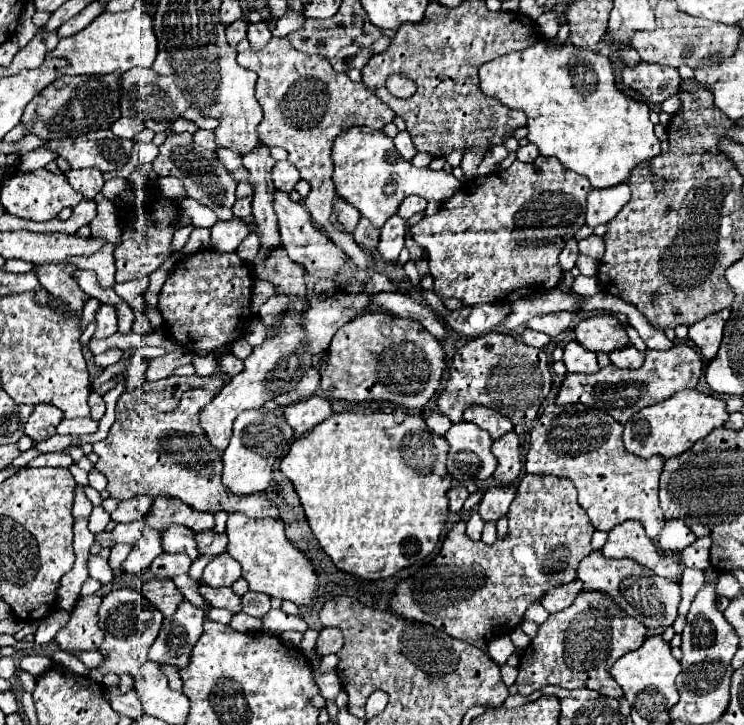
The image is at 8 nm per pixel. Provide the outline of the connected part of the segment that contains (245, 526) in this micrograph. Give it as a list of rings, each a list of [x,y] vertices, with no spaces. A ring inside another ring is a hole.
[[[229,514],[227,520],[227,552],[237,558],[243,568],[243,578],[249,582],[249,588],[255,592],[265,592],[279,600],[291,600],[297,606],[311,604],[317,590],[317,576],[307,560],[295,546],[289,544],[283,532],[281,518],[247,518],[245,514]]]

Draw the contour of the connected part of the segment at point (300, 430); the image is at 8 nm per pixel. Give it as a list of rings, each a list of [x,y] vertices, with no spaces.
[[[311,396],[307,400],[301,400],[297,404],[285,406],[285,420],[293,428],[295,436],[309,432],[317,424],[321,424],[331,414],[331,406],[321,396]]]

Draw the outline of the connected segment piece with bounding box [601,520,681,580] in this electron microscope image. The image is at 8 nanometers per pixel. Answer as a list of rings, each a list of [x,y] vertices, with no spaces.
[[[627,520],[617,524],[609,532],[609,538],[601,552],[607,558],[631,558],[669,580],[681,578],[679,560],[671,556],[661,556],[655,544],[645,536],[639,520]]]

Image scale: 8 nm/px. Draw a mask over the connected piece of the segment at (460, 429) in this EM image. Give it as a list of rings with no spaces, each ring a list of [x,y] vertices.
[[[457,422],[445,434],[449,442],[447,472],[461,484],[487,480],[497,468],[497,458],[491,454],[491,436],[475,424]]]

